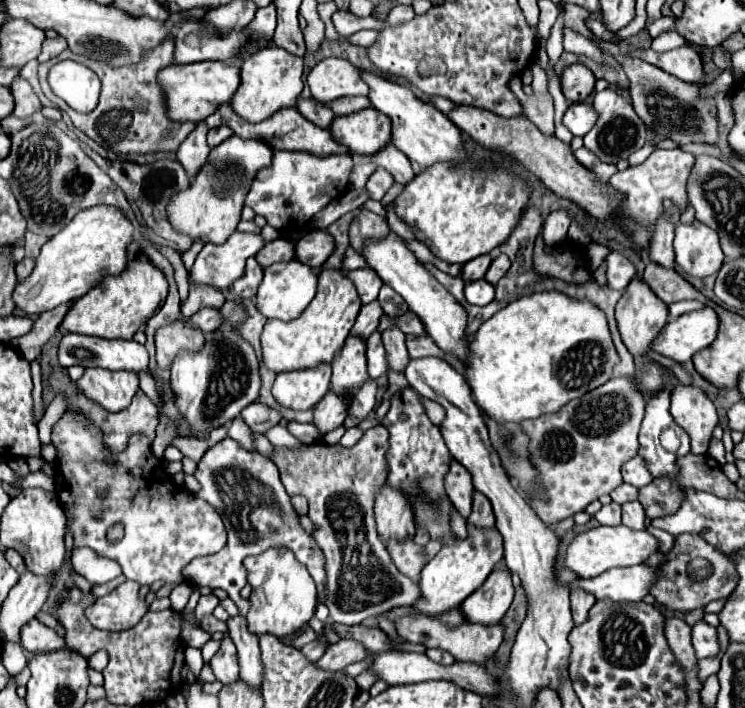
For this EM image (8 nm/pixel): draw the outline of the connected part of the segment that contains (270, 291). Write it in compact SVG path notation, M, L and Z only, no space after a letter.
M293 260L293 262L279 262L271 268L265 268L263 282L257 292L257 308L267 318L279 318L279 320L293 320L297 318L307 304L313 300L317 292L317 274L311 266Z

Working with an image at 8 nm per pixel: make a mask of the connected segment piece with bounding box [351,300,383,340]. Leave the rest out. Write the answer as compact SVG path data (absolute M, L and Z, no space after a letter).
M371 302L371 304L365 304L361 306L361 312L357 316L357 322L351 330L353 336L359 336L359 338L369 338L375 330L377 330L377 324L379 324L379 318L383 316L383 310L379 306L379 302Z

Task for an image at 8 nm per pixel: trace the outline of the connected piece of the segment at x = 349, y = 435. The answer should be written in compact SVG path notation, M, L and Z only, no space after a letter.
M349 428L349 430L343 434L343 438L339 440L339 446L347 446L347 448L351 448L351 446L355 446L355 444L359 442L361 436L363 436L363 432L361 432L359 428Z

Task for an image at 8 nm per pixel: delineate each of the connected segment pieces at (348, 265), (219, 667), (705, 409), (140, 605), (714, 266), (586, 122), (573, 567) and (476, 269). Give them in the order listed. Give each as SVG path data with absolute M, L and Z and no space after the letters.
M349 246L347 254L345 254L345 260L343 260L343 268L345 268L345 270L355 270L364 267L369 267L365 258L363 258L363 256L359 256L359 254Z
M225 634L221 640L221 648L217 650L217 654L211 658L211 670L215 674L215 678L227 686L239 680L239 660L237 660L237 650L235 644L231 642L231 638Z
M675 386L671 392L671 416L691 436L691 454L705 454L713 428L717 426L717 410L711 398L697 386Z
M125 580L107 596L95 600L87 610L87 620L99 630L127 630L135 626L147 612L143 600L139 600L139 584Z
M677 224L675 228L675 254L679 268L693 278L707 278L717 274L723 264L723 252L719 248L719 236L711 228L699 224Z
M573 102L563 116L563 124L571 130L573 136L585 136L595 124L595 120L597 112L589 102Z
M597 526L591 530L585 530L577 534L571 544L567 546L563 564L571 572L575 572L579 578L595 578L611 568L623 568L623 566L635 566L641 564L649 554L657 552L657 540L647 530L629 530L627 526Z
M485 254L485 256L477 256L473 260L469 260L467 264L463 264L463 270L461 270L461 278L465 282L471 282L471 280L481 280L491 264L491 254Z

